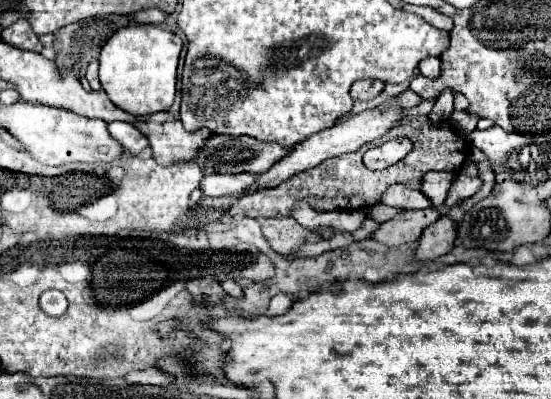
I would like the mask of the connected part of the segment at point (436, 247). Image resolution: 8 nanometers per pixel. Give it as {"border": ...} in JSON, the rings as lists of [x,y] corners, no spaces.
{"border":[[[442,216],[430,228],[426,228],[426,232],[422,234],[418,250],[416,250],[416,258],[434,260],[438,256],[448,254],[454,246],[456,236],[458,236],[456,222],[450,216]]]}

